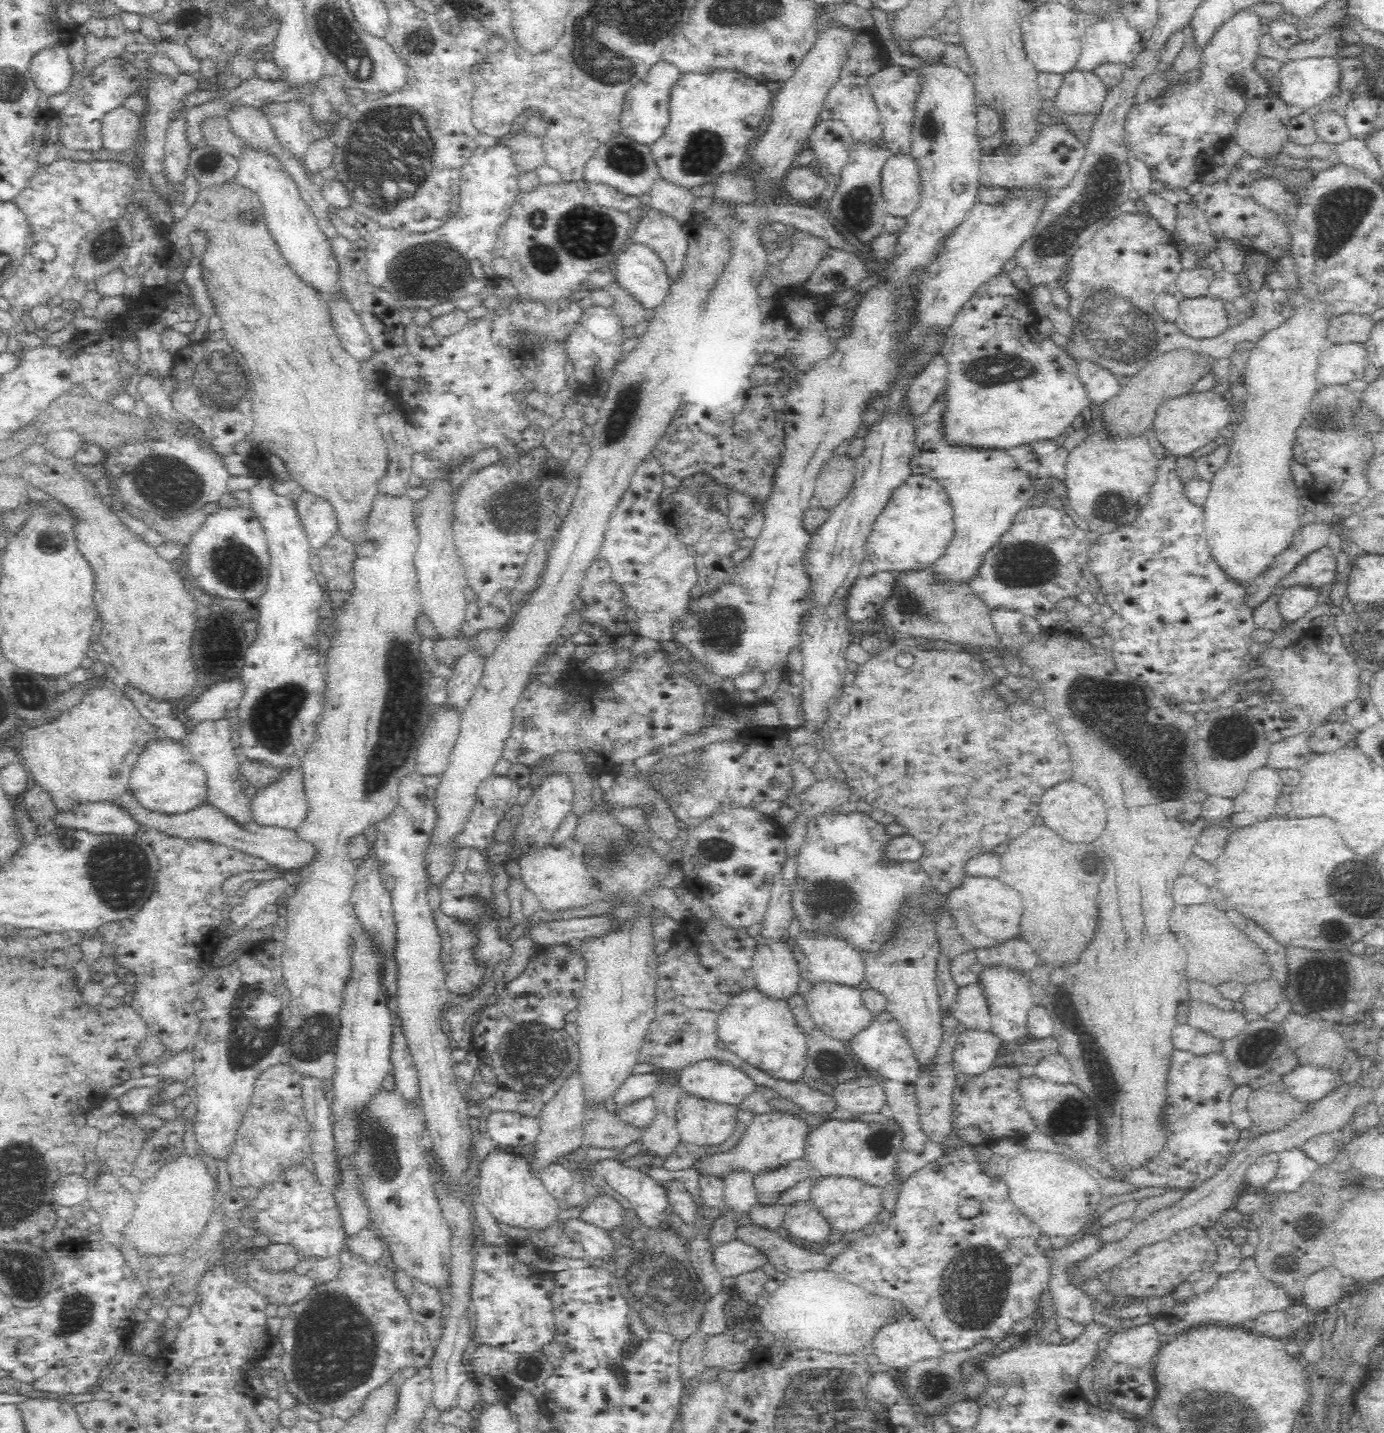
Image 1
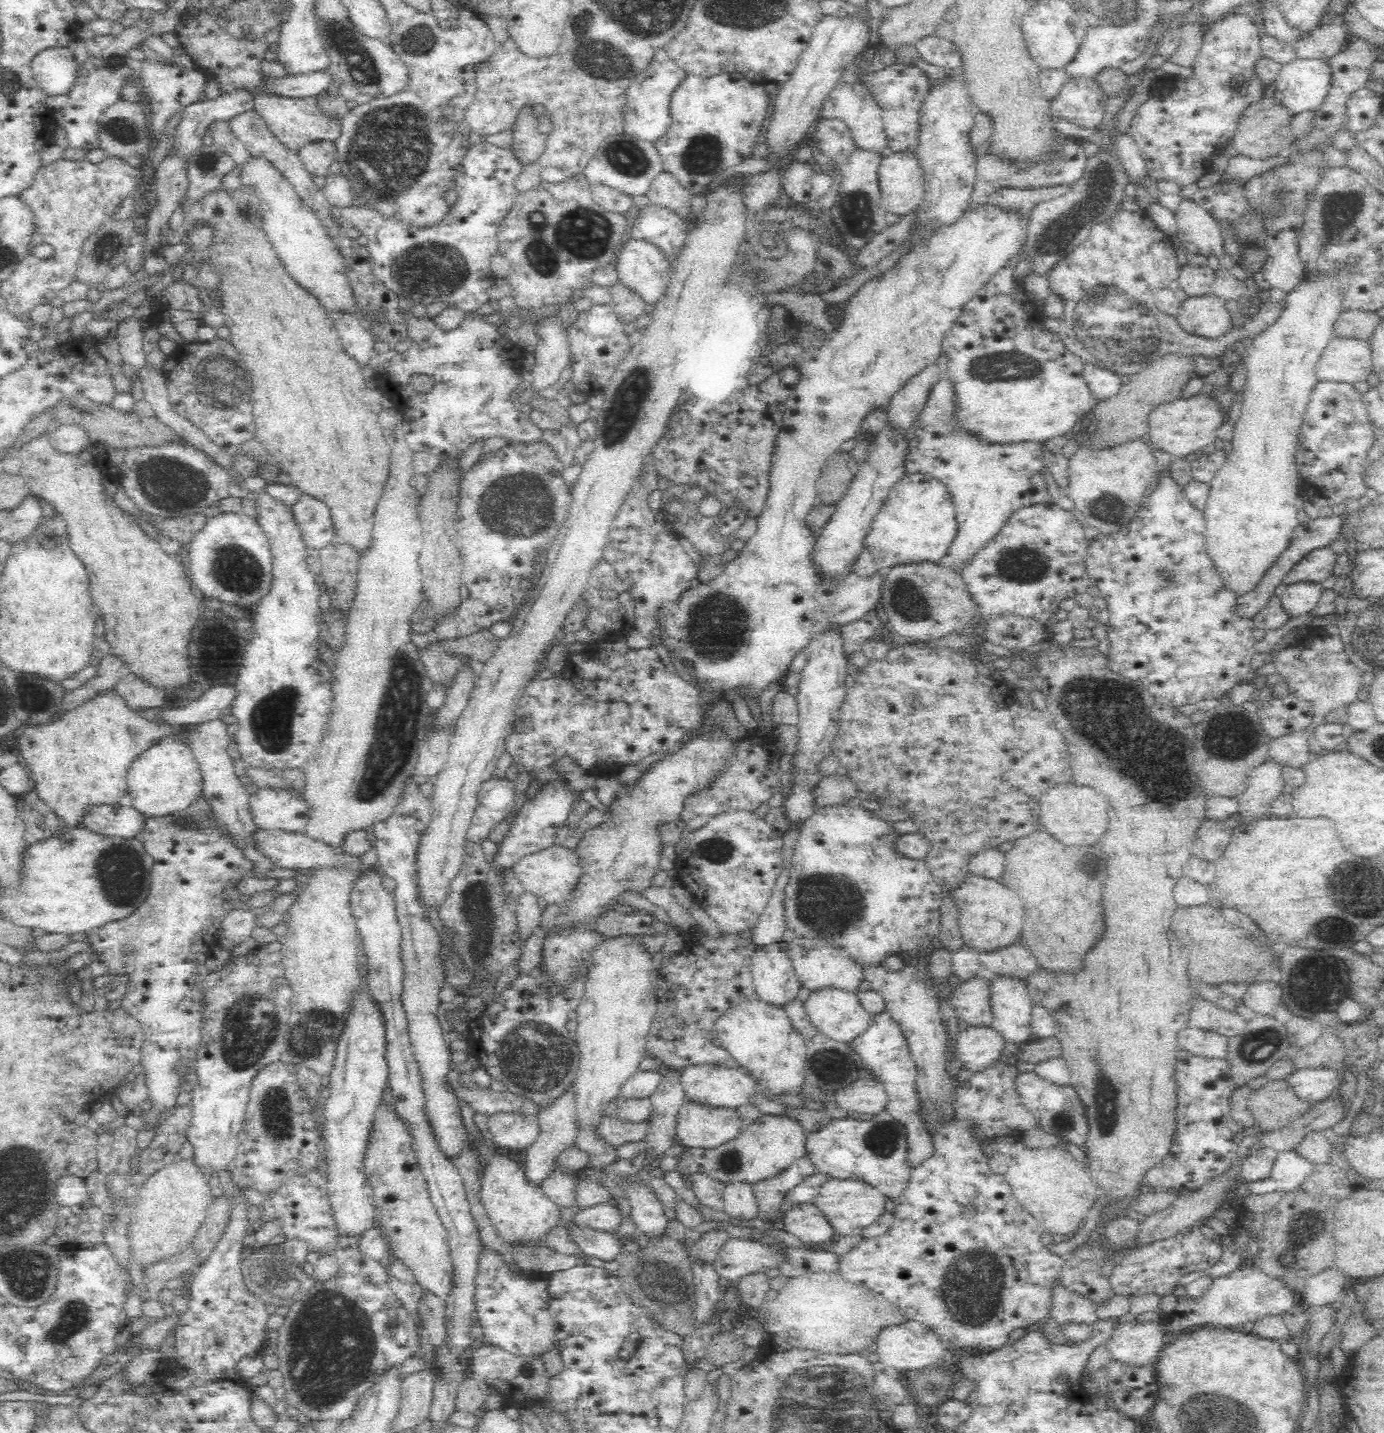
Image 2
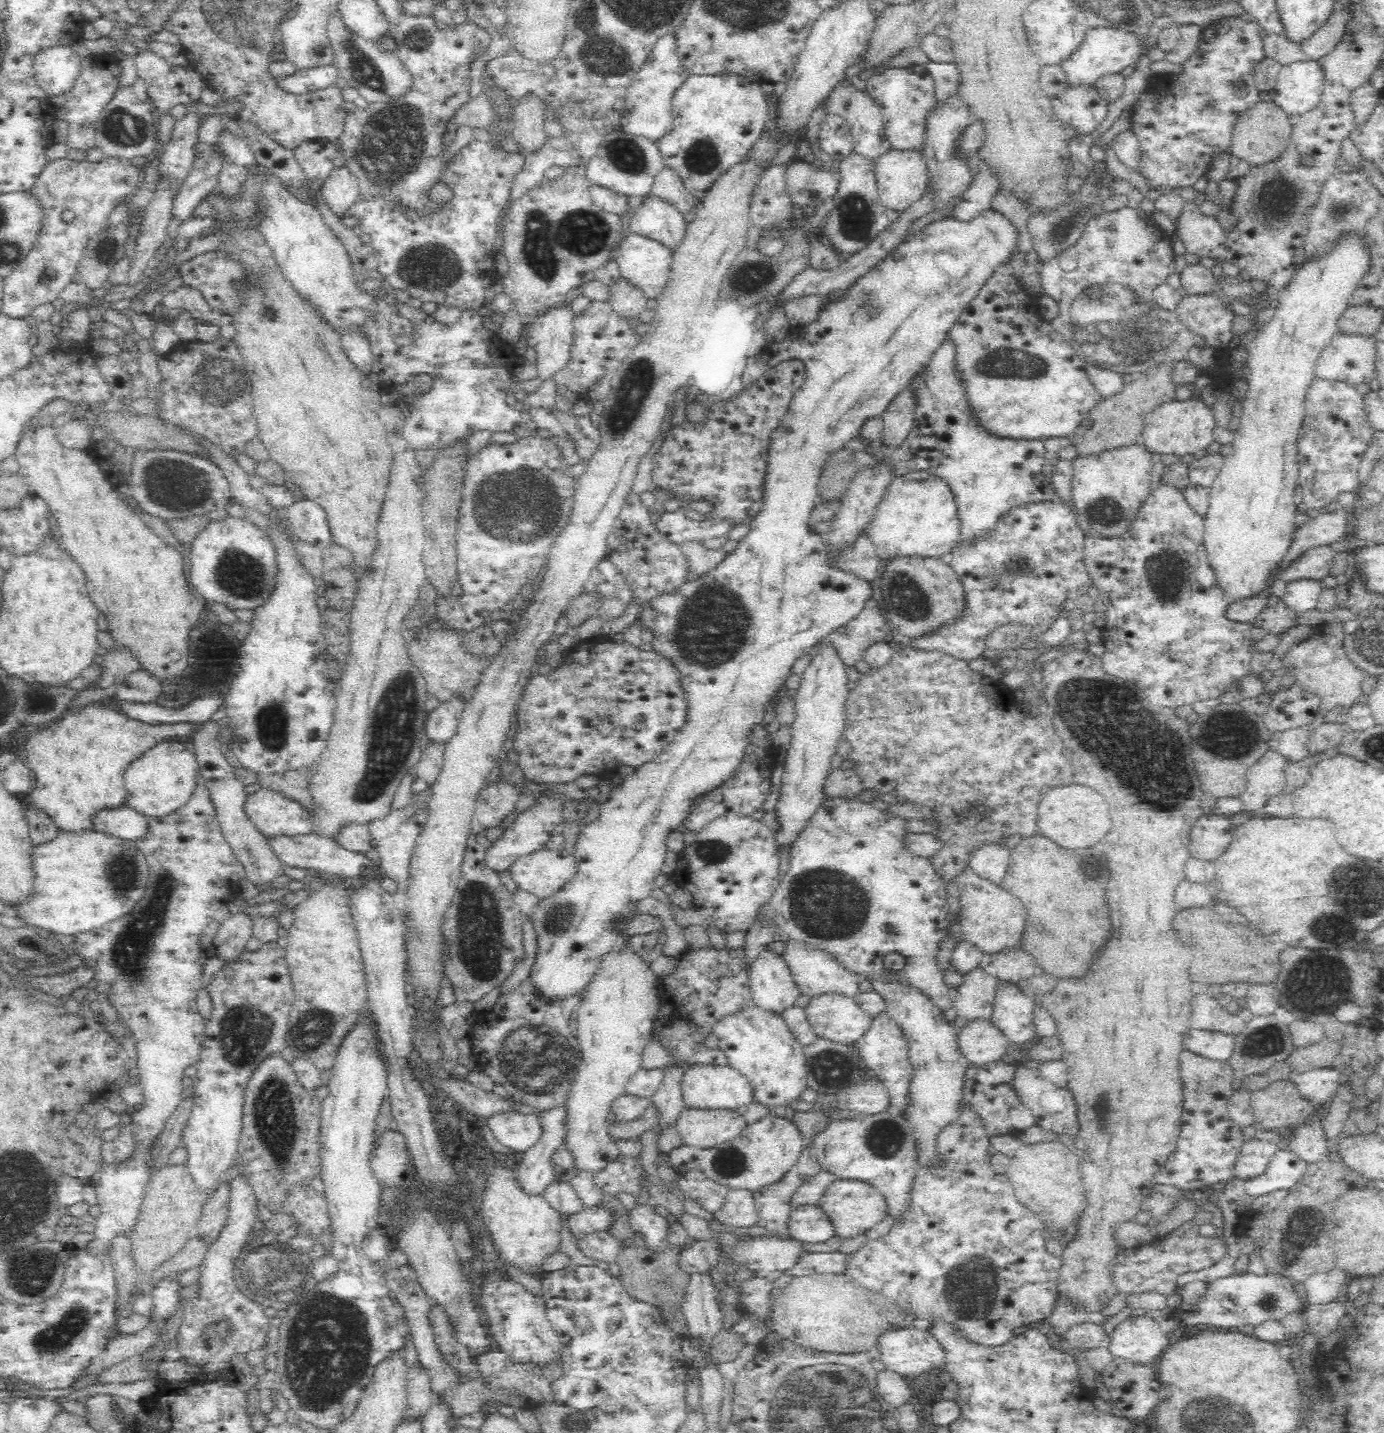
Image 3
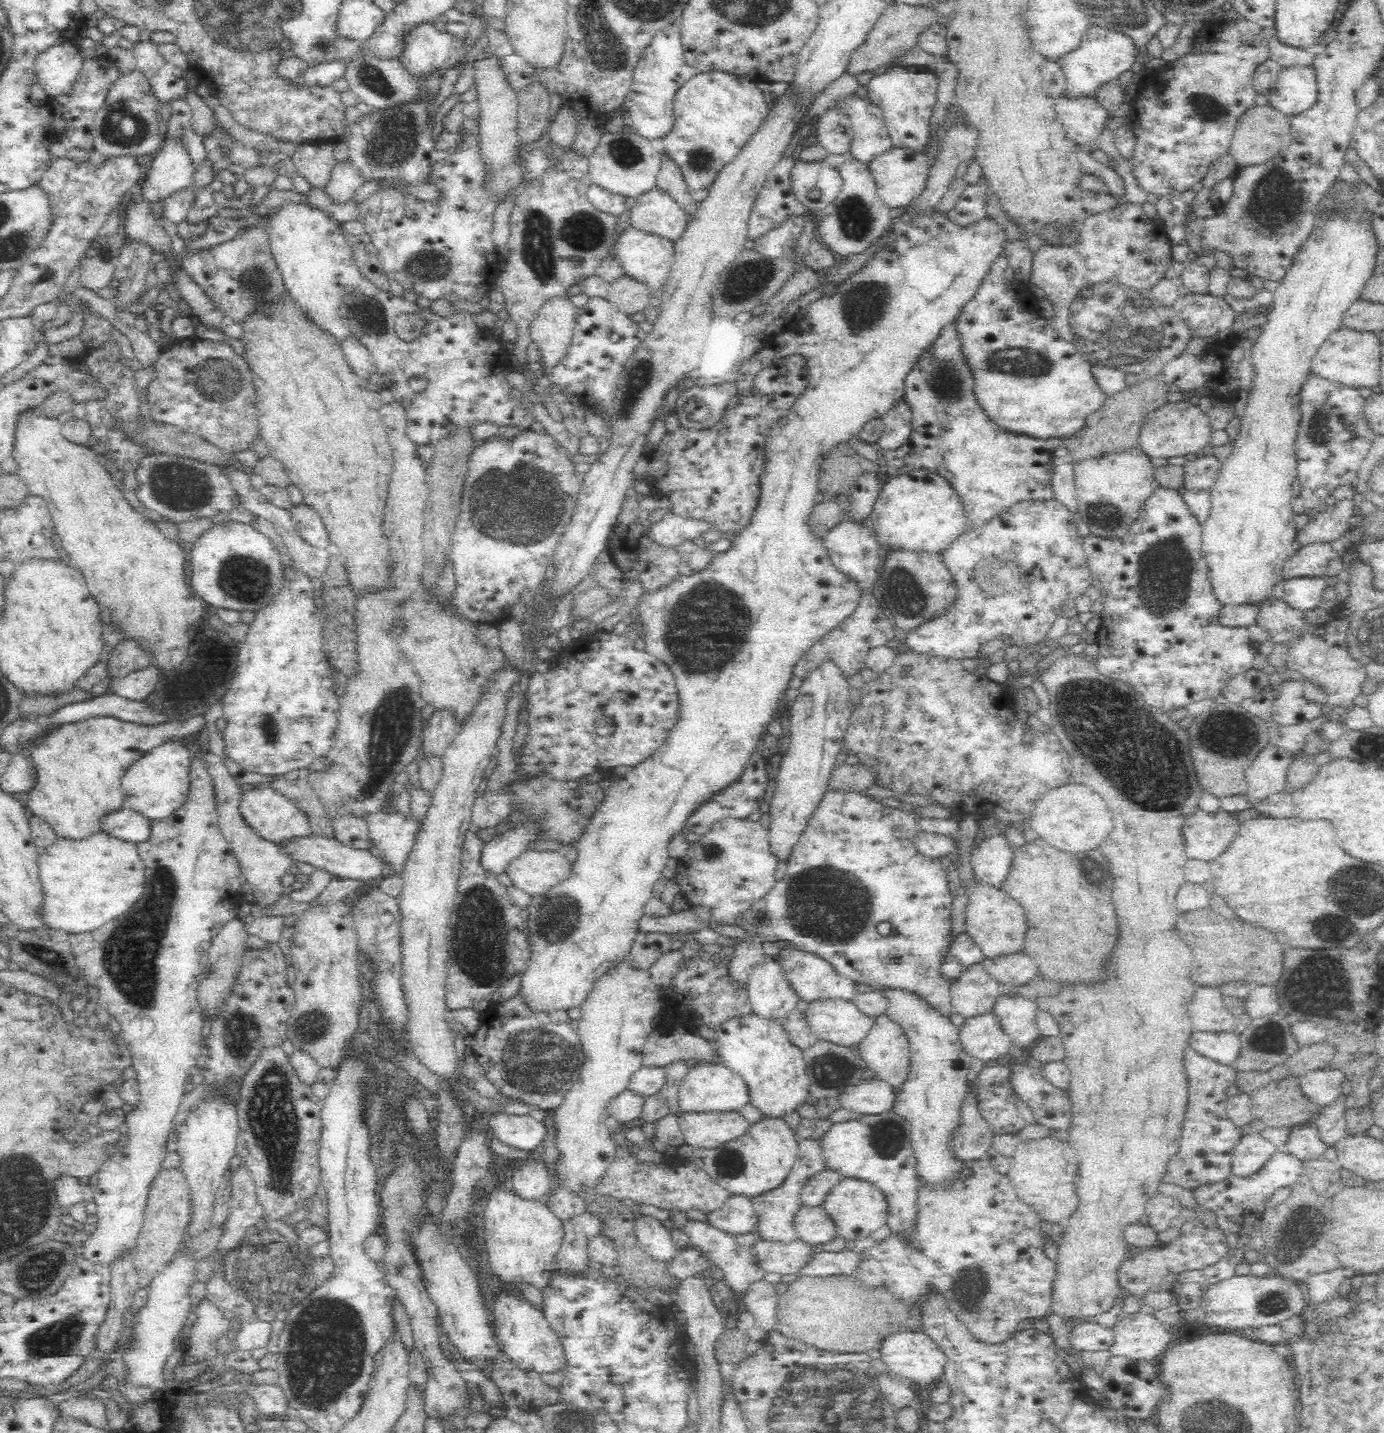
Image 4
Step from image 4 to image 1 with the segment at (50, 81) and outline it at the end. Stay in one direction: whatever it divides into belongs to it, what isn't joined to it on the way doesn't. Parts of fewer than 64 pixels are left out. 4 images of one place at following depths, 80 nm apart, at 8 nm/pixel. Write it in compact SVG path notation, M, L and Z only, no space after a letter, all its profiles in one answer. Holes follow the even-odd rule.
M65 45L43 48L30 59L30 75L43 98L69 92L73 72Z

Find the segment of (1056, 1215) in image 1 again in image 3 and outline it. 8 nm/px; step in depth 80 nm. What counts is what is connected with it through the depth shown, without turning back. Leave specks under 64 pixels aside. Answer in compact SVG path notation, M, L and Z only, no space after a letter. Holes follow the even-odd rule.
M1060 1142L1020 1146L1020 1150L1016 1150L1014 1158L1010 1159L1010 1166L1005 1175L1012 1185L1018 1202L1034 1212L1044 1223L1045 1229L1058 1238L1067 1237L1064 1230L1068 1226L1076 1224L1076 1220L1082 1216L1082 1212L1088 1206L1086 1186L1082 1182L1080 1160L1076 1154L1072 1154ZM1064 1172L1076 1172L1076 1174L1064 1174Z

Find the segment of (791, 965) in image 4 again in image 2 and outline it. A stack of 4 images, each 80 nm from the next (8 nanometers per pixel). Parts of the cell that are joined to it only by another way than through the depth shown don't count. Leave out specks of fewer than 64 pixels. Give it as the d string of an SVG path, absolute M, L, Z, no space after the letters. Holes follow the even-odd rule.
M796 937L789 944L788 951L796 974L801 984L808 989L835 986L846 990L857 991L857 986L865 980L864 967L843 946L834 944L831 940L814 940L806 937Z

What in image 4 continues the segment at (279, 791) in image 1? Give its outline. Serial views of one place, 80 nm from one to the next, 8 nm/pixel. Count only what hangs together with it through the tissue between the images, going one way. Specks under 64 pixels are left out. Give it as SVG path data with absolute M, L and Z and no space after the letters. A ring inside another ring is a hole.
M264 785L255 790L244 791L244 800L240 803L239 809L242 817L258 832L258 835L274 843L312 833L310 818L298 807L297 800L280 795L277 790Z

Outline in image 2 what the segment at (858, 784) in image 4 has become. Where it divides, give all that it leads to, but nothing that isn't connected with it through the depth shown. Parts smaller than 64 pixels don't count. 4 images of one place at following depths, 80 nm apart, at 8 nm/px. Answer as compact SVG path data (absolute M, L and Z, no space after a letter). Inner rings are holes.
M837 774L821 777L811 789L813 812L826 807L844 805L849 799L860 796L854 782Z

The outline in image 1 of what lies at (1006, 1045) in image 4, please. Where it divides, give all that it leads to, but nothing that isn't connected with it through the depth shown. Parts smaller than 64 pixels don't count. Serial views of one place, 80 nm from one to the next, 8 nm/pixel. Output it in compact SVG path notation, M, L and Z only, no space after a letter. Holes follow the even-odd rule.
M961 1029L952 1050L952 1061L956 1072L971 1077L986 1072L993 1066L994 1059L1001 1052L1002 1043L991 1032Z

